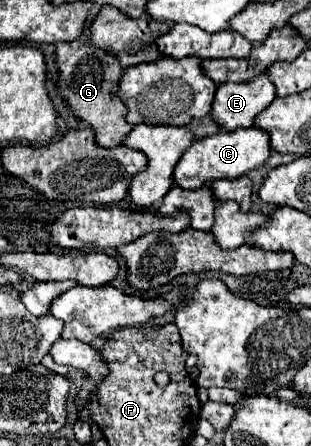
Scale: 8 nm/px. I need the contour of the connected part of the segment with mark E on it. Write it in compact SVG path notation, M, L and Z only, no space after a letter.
M260 75L248 83L222 83L216 89L210 117L224 131L254 125L254 117L272 103L276 89L268 75Z

